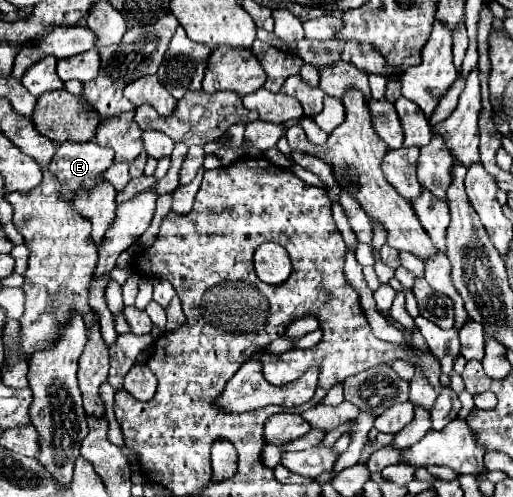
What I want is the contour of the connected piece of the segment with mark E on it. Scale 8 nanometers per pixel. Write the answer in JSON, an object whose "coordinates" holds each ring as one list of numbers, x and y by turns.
{"coordinates":[[64,142,56,148,48,170,62,182,62,200,72,204,78,190,92,190,98,184,112,160,114,152,96,142]]}

